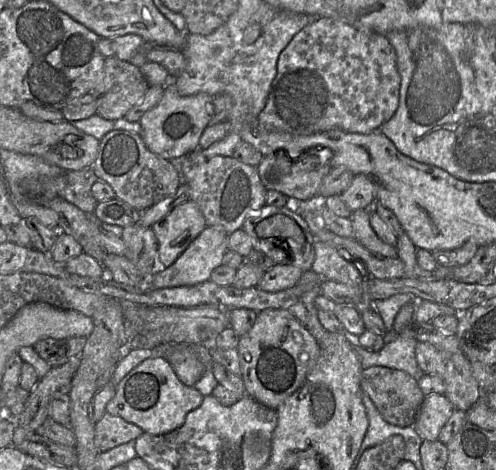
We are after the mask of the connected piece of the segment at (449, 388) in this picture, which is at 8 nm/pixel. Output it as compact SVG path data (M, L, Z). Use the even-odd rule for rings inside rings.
M418 341L415 355L424 374L439 376L444 380L444 396L455 410L467 412L479 401L480 389L472 374L470 361L463 352L451 353L428 342Z

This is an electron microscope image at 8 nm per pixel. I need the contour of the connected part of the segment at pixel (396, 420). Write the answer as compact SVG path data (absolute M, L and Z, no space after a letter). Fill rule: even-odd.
M382 366L364 369L361 388L372 400L381 416L390 424L399 427L413 426L425 396L417 381L404 371Z

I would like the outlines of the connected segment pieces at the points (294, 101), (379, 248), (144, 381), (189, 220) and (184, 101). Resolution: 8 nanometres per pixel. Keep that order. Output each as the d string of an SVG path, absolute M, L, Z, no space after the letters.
M317 18L298 32L282 50L277 74L257 123L266 130L308 136L329 130L368 134L379 131L399 104L400 75L393 46L385 35L364 31L334 18Z
M358 209L351 212L353 238L376 255L388 258L398 257L396 246L384 243L371 227L370 212L371 209Z
M152 357L133 368L116 386L116 394L106 406L106 413L119 416L140 427L144 433L167 434L185 422L187 414L204 399L196 388L184 385L165 357Z
M191 199L154 223L151 228L158 241L159 266L171 266L206 226L200 208Z
M173 79L165 87L160 101L141 118L141 137L147 148L156 155L171 160L199 149L199 140L214 113L214 96L207 93L180 95Z

